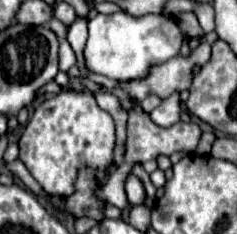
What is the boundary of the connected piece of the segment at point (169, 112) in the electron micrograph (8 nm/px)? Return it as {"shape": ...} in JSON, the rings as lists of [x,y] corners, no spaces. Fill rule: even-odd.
{"shape":[[[173,94],[169,98],[165,98],[153,112],[151,112],[151,120],[157,124],[157,126],[163,126],[163,128],[169,128],[173,124],[177,124],[181,118],[181,100],[179,100],[179,94]]]}

